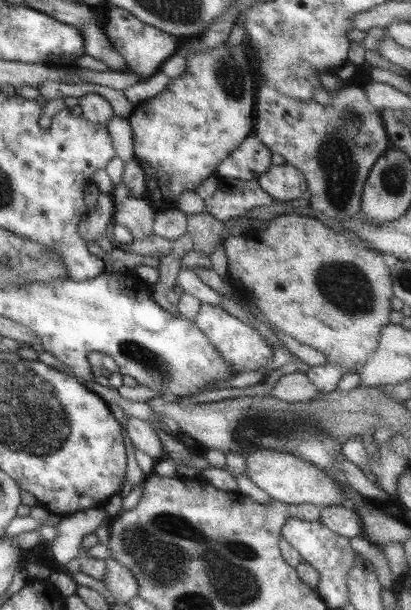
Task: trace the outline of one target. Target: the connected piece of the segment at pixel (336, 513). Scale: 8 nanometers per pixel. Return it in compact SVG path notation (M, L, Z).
M342 505L325 506L320 521L330 530L346 538L364 537L365 526L356 511Z

